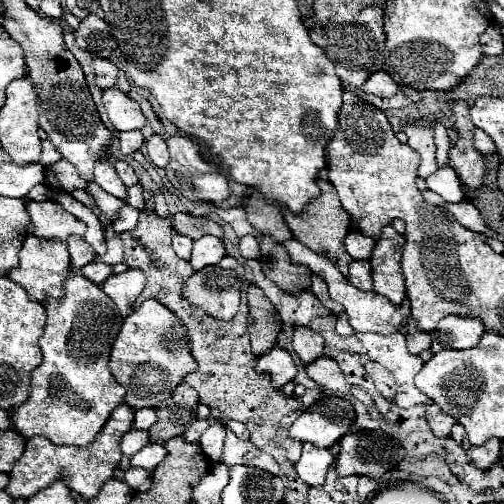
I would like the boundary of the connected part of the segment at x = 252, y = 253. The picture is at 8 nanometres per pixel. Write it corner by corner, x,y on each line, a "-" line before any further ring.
247,235
239,243
239,253
245,259
259,259
259,241
253,235

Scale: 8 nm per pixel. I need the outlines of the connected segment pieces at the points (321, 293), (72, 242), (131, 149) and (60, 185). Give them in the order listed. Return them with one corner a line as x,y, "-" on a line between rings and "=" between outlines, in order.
311,275
311,291
315,293
315,297
327,307
331,309
337,317
343,313
343,305
335,303
331,297
329,297
329,291
327,291
327,283
319,277
319,275
=
71,235
71,239
67,239
67,249
71,255
71,265
69,265
71,271
79,271
83,265
87,265
95,259
93,249
83,239
79,239
77,235
=
141,131
119,133
119,143
121,143
123,155
133,155
133,153
139,151
141,145
143,145
143,133
141,133
=
61,159
59,163
47,167
47,185
51,189
61,189
61,191
73,191
73,189
83,189
89,183
83,181
77,173
77,169
67,161

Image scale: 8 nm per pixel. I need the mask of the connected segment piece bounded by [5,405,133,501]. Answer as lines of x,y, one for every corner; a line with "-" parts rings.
119,405
109,415
103,429
95,435
93,443
87,447
59,447
49,443
45,437
31,437
25,445
23,455
9,473
9,485
5,489
7,495
11,495
13,499
28,499
53,481
63,479
71,491
89,501
95,495
99,495
101,483
113,479
113,473
121,461
121,439
131,429
131,425
133,425
133,409
127,405

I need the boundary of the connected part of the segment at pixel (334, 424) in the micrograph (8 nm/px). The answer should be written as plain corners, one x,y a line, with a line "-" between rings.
321,397
297,417
289,427
289,435
301,443
313,443
315,447
327,449
347,435
353,421
355,411
349,401
341,397

